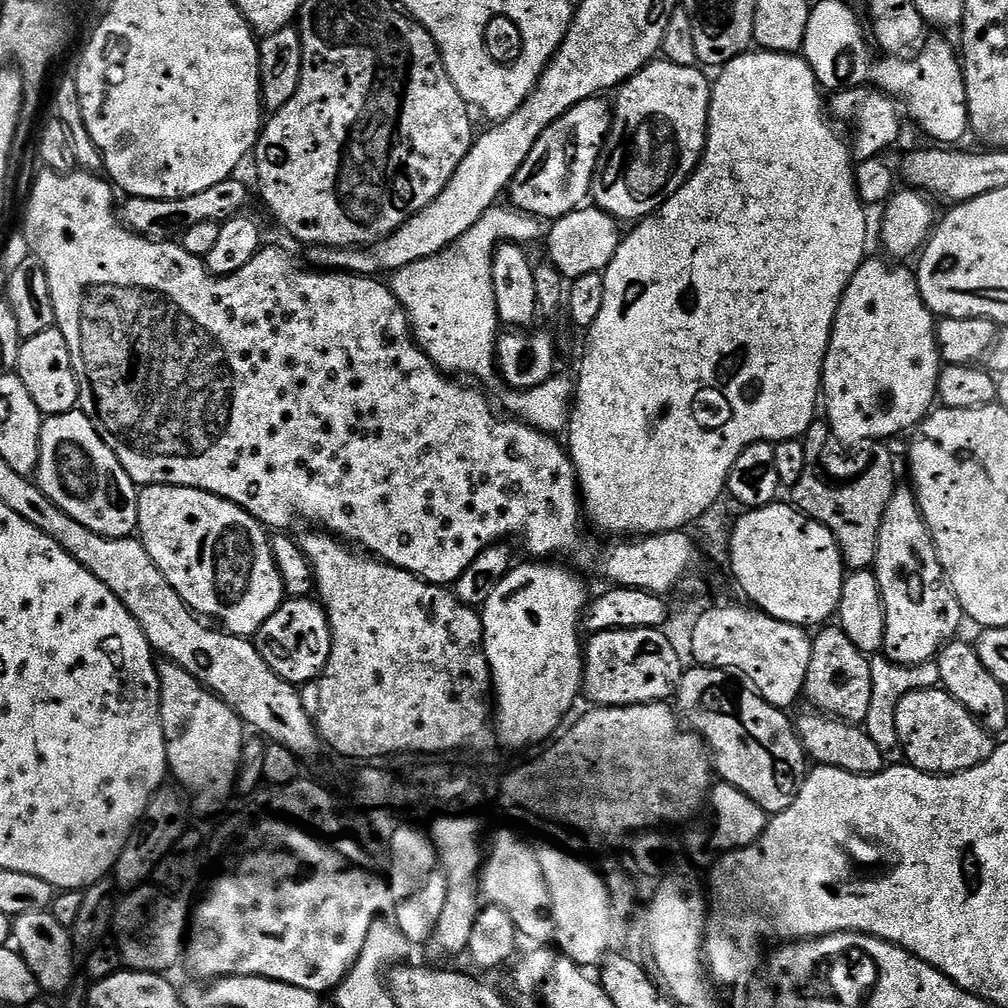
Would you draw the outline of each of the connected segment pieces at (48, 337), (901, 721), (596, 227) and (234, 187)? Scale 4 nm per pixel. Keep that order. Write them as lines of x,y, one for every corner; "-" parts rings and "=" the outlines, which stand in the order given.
53,326
50,330
42,330
42,334
27,337
18,350
14,372
20,377
22,386
26,386
30,398
34,398
34,406
38,406
41,417
66,414
79,405
80,391
74,362
70,358
70,346
66,346
66,338
62,338
59,328
=
943,687
914,690
902,698
898,704
898,730
900,734
900,748
904,752
903,759
913,768
923,772
933,772
935,776
952,776
956,772
965,772
990,758
994,754
998,740
989,729
985,728
976,715
973,714
962,702
958,702
=
581,206
560,220
551,221
549,228
552,229
546,232
551,267
557,268
568,282
582,278
582,274
603,273
620,245
622,231
619,227
616,217
595,206
=
229,178
218,182
218,186
210,186
210,190
202,190
202,194
190,194
190,198
174,198
159,200
158,198
138,198
128,196
124,205
119,205
118,215
125,228
140,236
149,237
157,242
165,238
176,238
186,231
191,224
214,220
223,222
230,216
239,216
248,204
248,188
237,178

